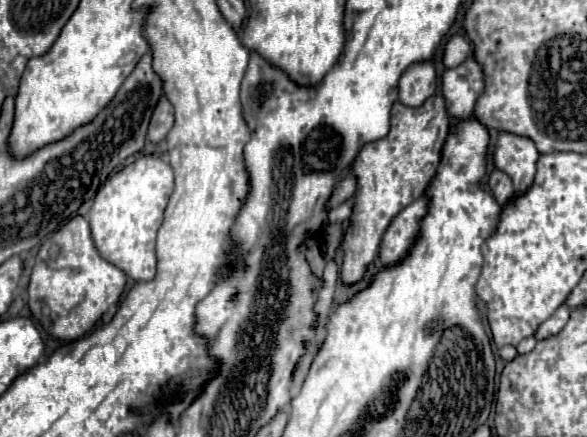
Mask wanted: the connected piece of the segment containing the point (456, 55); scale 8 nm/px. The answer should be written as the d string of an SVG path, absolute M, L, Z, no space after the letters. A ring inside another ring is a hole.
M454 35L454 37L446 43L446 49L444 49L444 65L446 65L448 69L462 65L462 63L464 63L466 59L470 59L470 57L472 57L472 47L470 47L470 43L468 43L464 37Z

